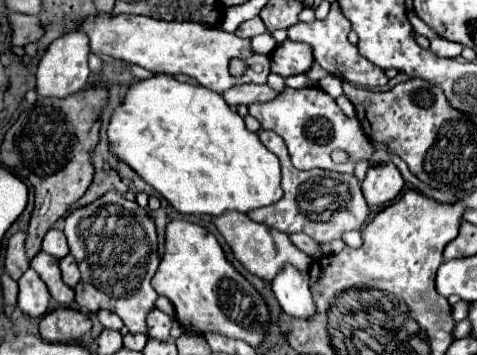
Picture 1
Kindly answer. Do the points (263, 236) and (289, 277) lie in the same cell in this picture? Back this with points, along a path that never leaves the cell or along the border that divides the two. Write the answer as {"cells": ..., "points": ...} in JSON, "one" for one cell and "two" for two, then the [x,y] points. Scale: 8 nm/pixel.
{"cells":"two","points":[[270,285],[271,281],[274,280],[274,278],[287,265],[292,265],[294,268],[297,268],[300,272],[309,273]]}

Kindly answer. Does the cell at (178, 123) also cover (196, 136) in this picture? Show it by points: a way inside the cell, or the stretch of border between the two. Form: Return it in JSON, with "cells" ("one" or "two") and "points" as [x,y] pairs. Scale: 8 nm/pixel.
{"cells":"one","points":[[187,128]]}

